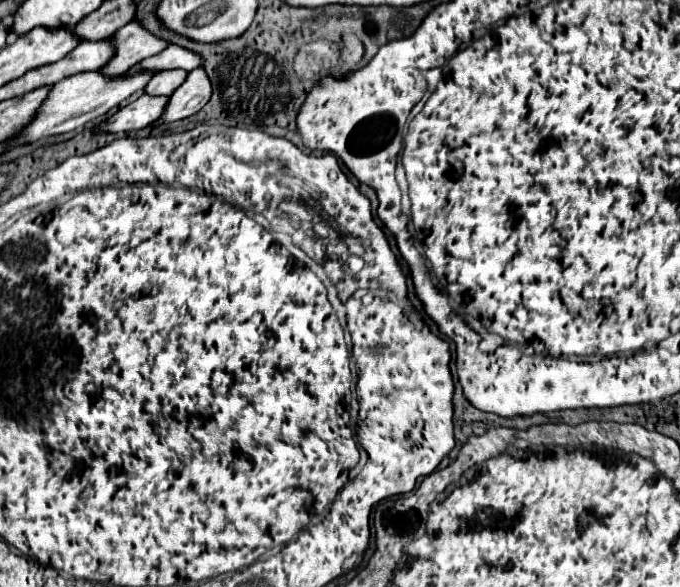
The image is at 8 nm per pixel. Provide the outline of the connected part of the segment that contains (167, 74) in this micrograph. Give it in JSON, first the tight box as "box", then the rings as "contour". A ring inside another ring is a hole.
{"box":[145,71,187,95],"contour":[[[159,71],[145,87],[149,95],[171,95],[187,77],[187,71]]]}

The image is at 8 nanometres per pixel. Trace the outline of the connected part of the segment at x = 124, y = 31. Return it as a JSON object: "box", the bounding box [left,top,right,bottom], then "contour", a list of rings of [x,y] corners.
{"box":[103,19,169,75],"contour":[[[133,19],[125,27],[121,27],[115,35],[117,53],[115,57],[103,67],[109,75],[119,75],[129,71],[133,65],[141,63],[143,59],[161,53],[169,43],[165,39],[155,37],[149,33],[139,19]]]}

